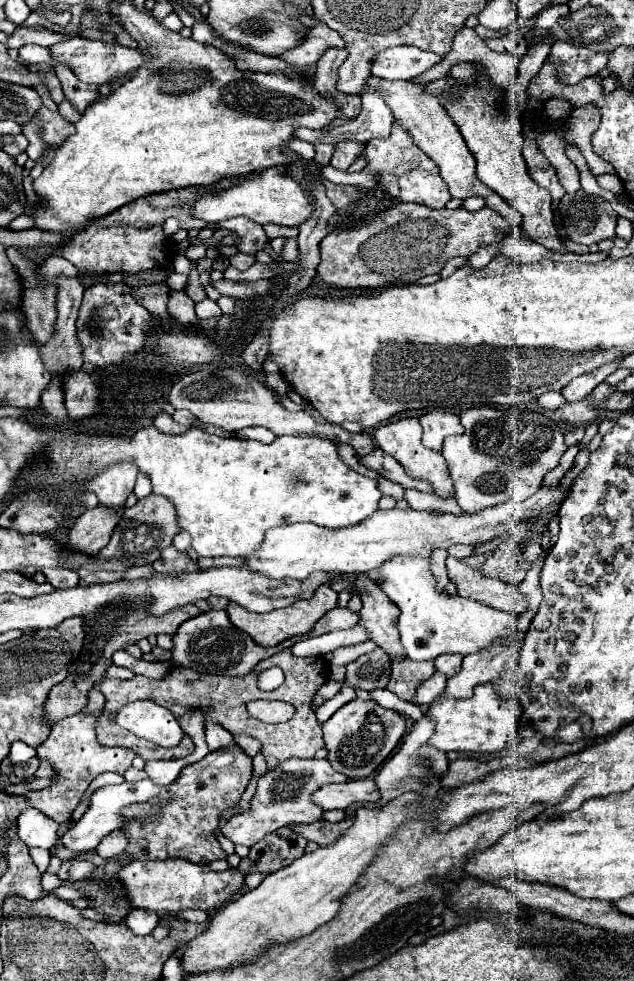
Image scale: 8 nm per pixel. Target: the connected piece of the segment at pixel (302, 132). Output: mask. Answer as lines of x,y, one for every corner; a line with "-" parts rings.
363,93
363,109
361,113
343,127
333,127
331,131
315,131
315,129
297,129
297,137
317,143
337,143
337,141
371,141
371,139
387,139
393,127
391,109
383,103
379,93

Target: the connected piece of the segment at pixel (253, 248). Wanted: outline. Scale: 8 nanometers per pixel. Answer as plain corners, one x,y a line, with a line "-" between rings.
227,219
227,221
219,223
219,227
221,229
229,229
229,231
233,231
233,233
237,233
241,237
241,243
237,245
237,249
241,253
257,253
267,243
263,227
255,225
255,221
249,221
249,219

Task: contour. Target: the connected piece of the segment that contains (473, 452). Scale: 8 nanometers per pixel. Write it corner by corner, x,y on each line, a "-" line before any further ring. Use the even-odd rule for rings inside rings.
473,407
461,413
461,425
465,433
459,437
447,437
443,445
443,457
449,463
449,473
455,485
455,499
467,513
477,513
485,507
499,505
509,499
509,477
523,467
535,467
535,489
543,483
543,477
555,469
567,451
563,431
555,421
541,417
539,413
507,413
501,409

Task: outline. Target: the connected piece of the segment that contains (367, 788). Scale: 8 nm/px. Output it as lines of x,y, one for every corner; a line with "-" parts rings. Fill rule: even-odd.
349,779
345,783
333,783
319,789
313,801
323,809
347,809
353,803
375,803
381,793
373,779

